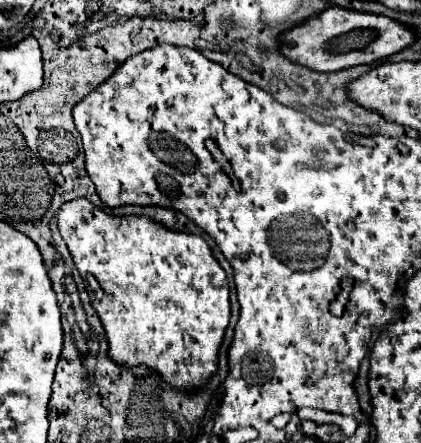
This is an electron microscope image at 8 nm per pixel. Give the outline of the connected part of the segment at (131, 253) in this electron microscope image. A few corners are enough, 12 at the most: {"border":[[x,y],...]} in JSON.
{"border":[[86,198],[56,220],[108,358],[180,392],[218,370],[206,240]]}

